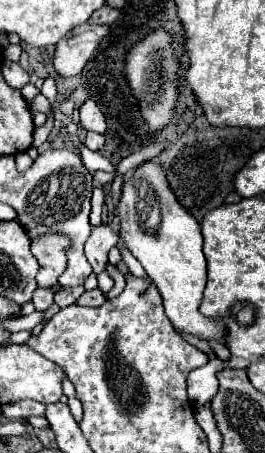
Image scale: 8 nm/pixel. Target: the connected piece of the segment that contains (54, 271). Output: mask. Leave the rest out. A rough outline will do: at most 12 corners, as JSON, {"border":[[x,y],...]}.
{"border":[[66,236],[32,240],[40,288],[52,288],[66,270]]}

